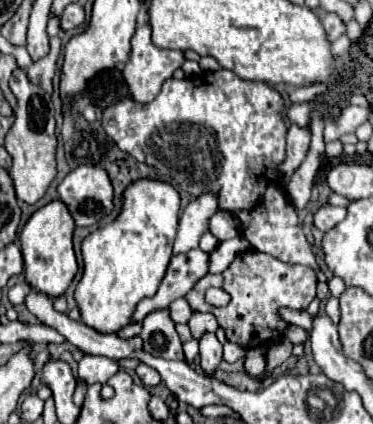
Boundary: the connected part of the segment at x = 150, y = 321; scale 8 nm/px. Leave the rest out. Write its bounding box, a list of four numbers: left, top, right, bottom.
[140,308,184,360]

